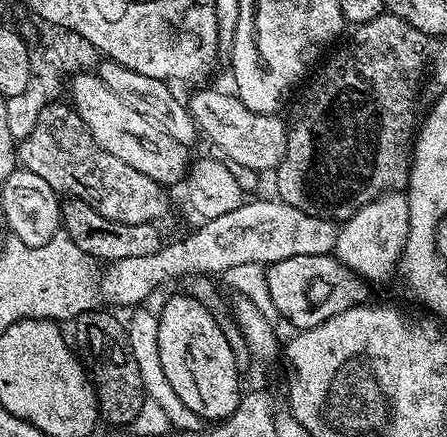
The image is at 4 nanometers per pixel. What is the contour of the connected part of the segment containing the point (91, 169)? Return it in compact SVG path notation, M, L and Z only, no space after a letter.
M54 100L47 103L32 133L17 142L16 152L21 168L32 171L32 175L40 175L40 179L60 195L88 203L109 221L129 225L158 223L172 206L163 185L148 179L148 175L140 175L140 171L128 167L124 159L116 159L116 155L104 151L69 104L61 105Z

